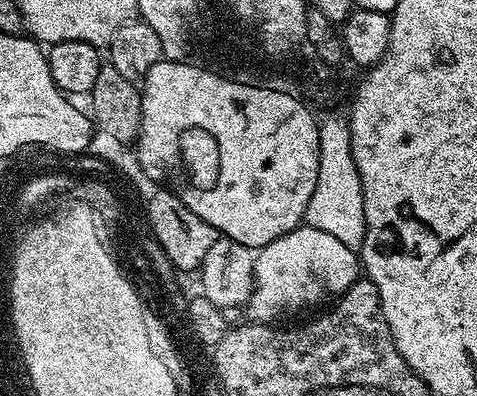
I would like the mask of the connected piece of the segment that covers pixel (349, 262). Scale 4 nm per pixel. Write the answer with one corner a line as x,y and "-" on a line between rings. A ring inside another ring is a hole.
307,225
295,227
290,233
270,241
270,245
255,252
255,257
256,281
252,284
252,295
247,301
246,312
248,311
249,320
258,323
275,324
277,321
287,320
284,319
287,315
292,315
303,307
312,307
323,299
331,300
333,297
339,297
362,275
362,264
353,248
342,245
342,241
338,241
331,233
322,233
322,229
314,229

